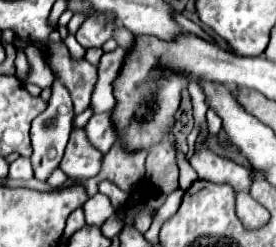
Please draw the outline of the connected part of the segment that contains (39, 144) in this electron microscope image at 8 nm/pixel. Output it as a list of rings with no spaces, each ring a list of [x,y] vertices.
[[[57,81],[53,83],[53,93],[51,99],[45,107],[43,113],[39,113],[33,123],[31,123],[31,143],[33,143],[33,155],[31,155],[31,163],[33,163],[33,171],[35,177],[39,181],[45,181],[49,177],[49,173],[59,167],[65,145],[69,141],[69,133],[71,133],[71,121],[73,121],[73,105],[71,105],[71,97],[65,91],[63,85],[59,85]]]

